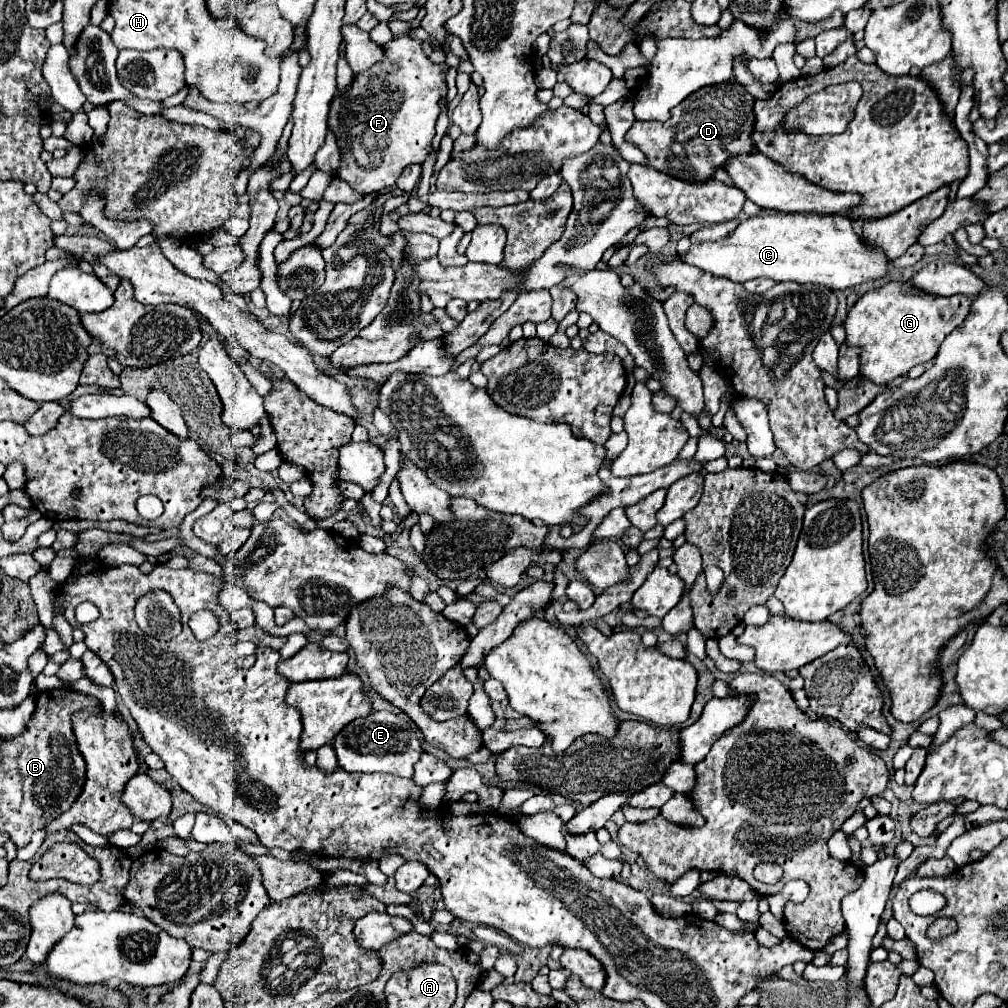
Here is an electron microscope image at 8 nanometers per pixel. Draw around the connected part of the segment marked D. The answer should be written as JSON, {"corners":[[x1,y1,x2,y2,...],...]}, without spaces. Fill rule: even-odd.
{"corners":[[736,81,702,87,676,105,668,121,634,121,624,139,636,145,646,155,648,165,658,171,684,181,706,181,714,167,724,167,730,155,754,151,750,141,752,105,754,97]]}

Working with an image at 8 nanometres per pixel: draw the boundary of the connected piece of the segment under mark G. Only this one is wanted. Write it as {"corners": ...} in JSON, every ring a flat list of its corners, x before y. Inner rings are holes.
{"corners":[[888,283,880,289,864,293,848,311,844,329,846,345,860,349,860,375,872,383,890,383,906,375,914,365,936,357,940,343,970,313,974,297,952,295,934,297,918,291,910,283]]}

